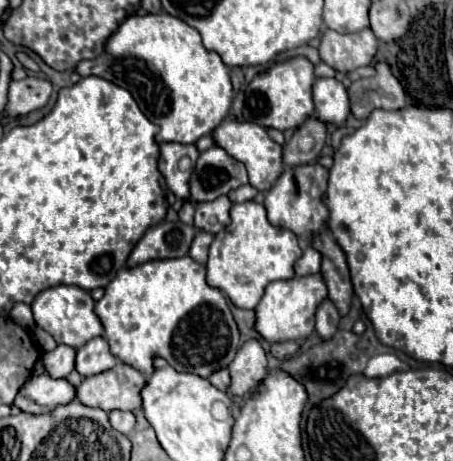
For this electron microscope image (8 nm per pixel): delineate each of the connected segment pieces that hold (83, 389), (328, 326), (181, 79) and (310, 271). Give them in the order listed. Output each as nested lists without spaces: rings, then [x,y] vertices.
[[[118,361],[112,369],[86,377],[76,387],[76,401],[104,411],[134,411],[140,403],[140,387],[146,377],[134,367]]]
[[[326,297],[316,311],[316,331],[320,333],[322,339],[330,339],[338,331],[338,321],[340,321],[340,313],[336,305]]]
[[[148,13],[148,15],[128,15],[118,29],[110,35],[104,51],[90,61],[78,63],[76,71],[82,77],[96,75],[102,77],[126,91],[136,99],[140,111],[158,125],[156,141],[178,141],[178,143],[194,143],[202,135],[212,133],[220,121],[228,115],[232,105],[232,83],[230,73],[226,65],[222,63],[220,55],[216,51],[208,51],[202,45],[200,33],[184,23],[178,17],[172,17],[168,13]]]
[[[312,247],[304,249],[304,255],[294,265],[296,275],[314,275],[320,271],[320,253]]]

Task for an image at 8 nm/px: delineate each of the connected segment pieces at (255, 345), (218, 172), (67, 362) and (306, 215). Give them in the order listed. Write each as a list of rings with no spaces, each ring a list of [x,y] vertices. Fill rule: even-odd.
[[[258,341],[244,343],[234,361],[228,365],[230,371],[230,395],[248,395],[266,377],[266,353]]]
[[[210,147],[200,153],[190,177],[190,203],[214,201],[248,183],[242,163],[232,159],[224,149]]]
[[[58,345],[54,351],[42,353],[44,371],[52,379],[64,379],[70,371],[74,371],[74,355],[76,351],[68,345]]]
[[[300,165],[300,167],[286,167],[272,189],[266,193],[264,207],[268,211],[268,221],[276,227],[290,229],[298,237],[310,241],[316,231],[326,229],[328,209],[322,203],[328,183],[328,169],[322,165]]]

